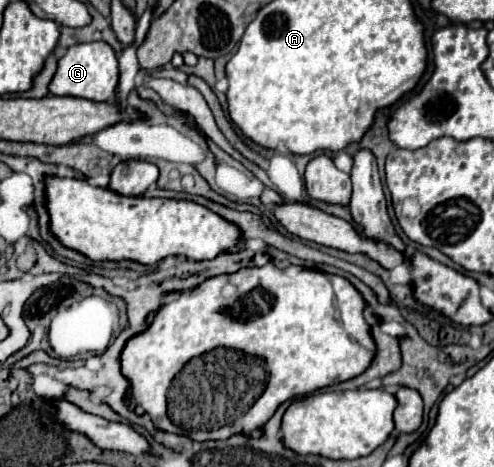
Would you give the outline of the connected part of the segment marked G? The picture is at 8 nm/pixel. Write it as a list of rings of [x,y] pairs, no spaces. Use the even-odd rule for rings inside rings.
[[[105,42],[75,44],[65,52],[63,58],[59,58],[57,72],[49,82],[49,92],[53,96],[77,96],[95,102],[113,102],[117,78],[119,78],[117,58],[109,44]]]

